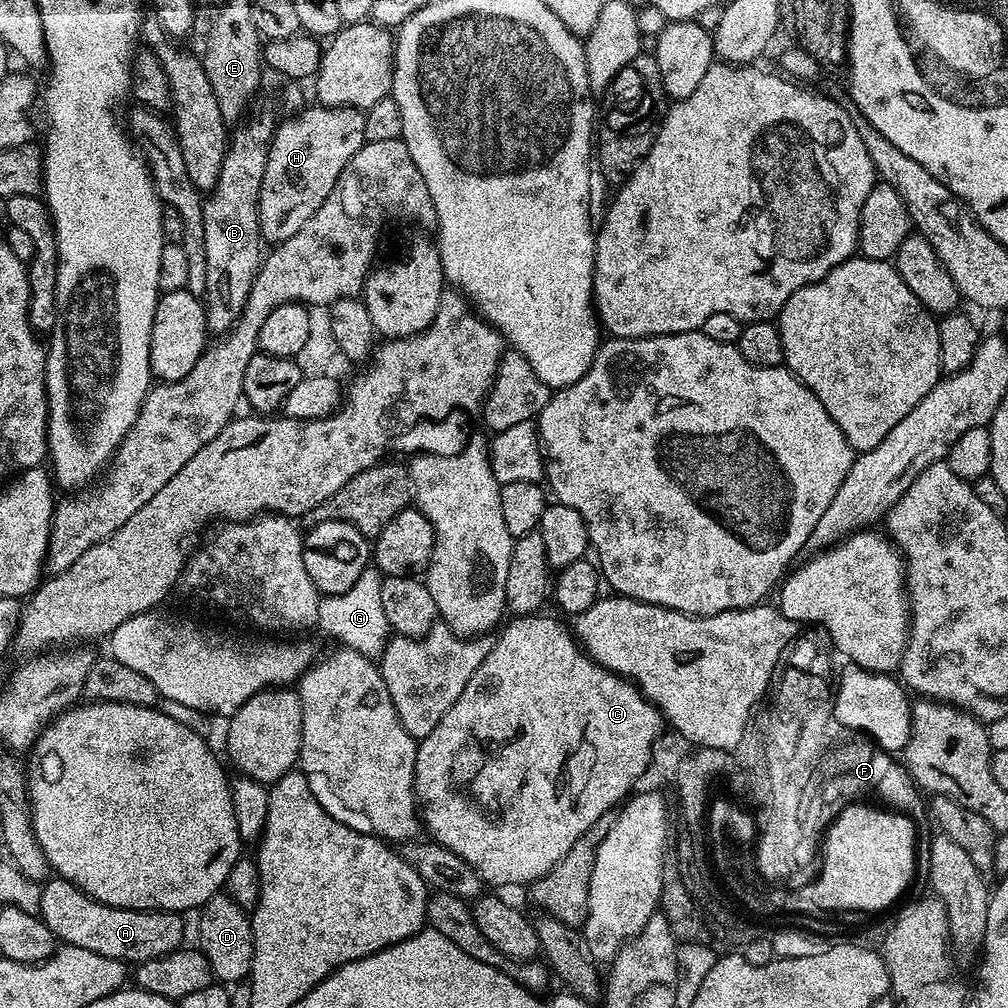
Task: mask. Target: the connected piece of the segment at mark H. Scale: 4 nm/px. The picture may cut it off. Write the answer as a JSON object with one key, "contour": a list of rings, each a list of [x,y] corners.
{"contour":[[[305,106],[296,116],[281,119],[275,125],[272,142],[268,146],[268,157],[264,167],[264,177],[260,187],[260,235],[269,245],[275,246],[281,240],[288,240],[330,198],[346,162],[358,154],[365,144],[364,112],[359,108],[326,108]]]}

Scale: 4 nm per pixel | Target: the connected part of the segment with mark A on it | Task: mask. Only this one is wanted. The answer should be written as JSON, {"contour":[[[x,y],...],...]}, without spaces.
{"contour":[[[48,878],[40,890],[38,913],[61,945],[73,944],[82,950],[94,950],[106,958],[125,962],[157,960],[185,943],[184,919],[179,912],[162,912],[143,908],[115,908],[88,896],[69,880]]]}

